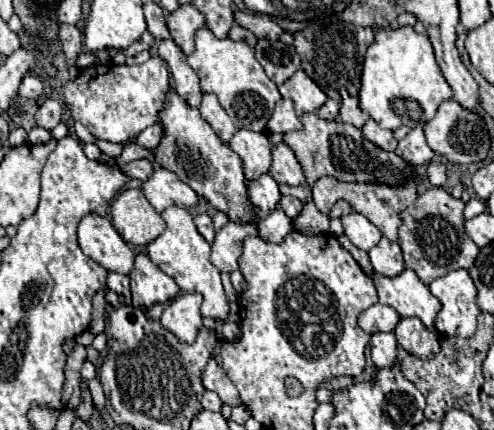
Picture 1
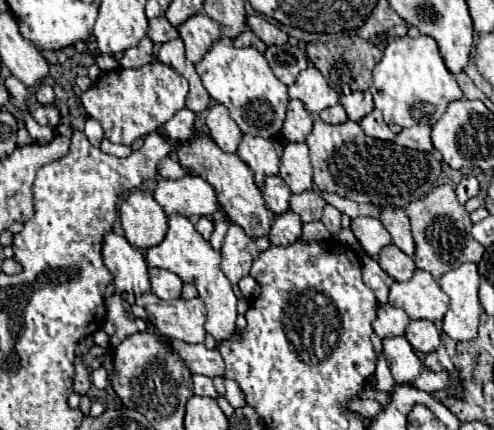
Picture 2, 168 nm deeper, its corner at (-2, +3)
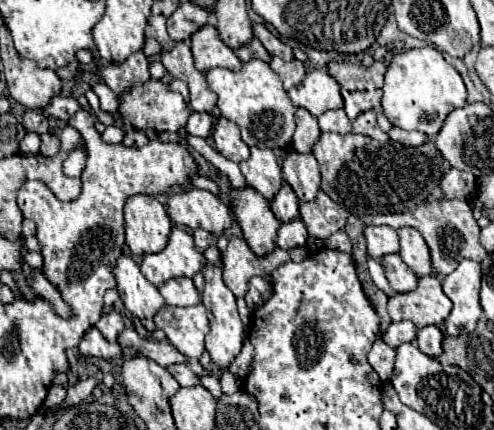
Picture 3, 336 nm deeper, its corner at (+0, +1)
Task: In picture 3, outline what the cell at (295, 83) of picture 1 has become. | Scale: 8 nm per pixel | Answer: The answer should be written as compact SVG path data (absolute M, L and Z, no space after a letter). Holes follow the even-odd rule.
M312 69L306 73L304 81L298 87L288 91L294 107L308 109L314 117L330 109L344 107L340 85L328 75L326 69Z

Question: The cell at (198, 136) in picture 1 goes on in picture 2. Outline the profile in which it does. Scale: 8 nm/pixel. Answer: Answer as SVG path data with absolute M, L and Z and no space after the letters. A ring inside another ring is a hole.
M194 135L192 141L184 141L178 149L176 149L176 159L180 161L180 165L184 165L188 171L192 171L194 175L204 177L216 191L216 197L220 201L220 205L224 207L224 211L228 213L232 223L238 223L248 237L264 237L270 233L272 229L272 221L276 219L276 215L268 209L262 191L256 187L252 171L248 169L248 165L244 165L244 161L240 161L238 155L232 153L224 153L210 137L204 135Z

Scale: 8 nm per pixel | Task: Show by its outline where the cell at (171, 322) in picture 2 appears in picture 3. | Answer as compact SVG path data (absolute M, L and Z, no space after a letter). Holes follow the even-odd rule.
M202 303L192 307L162 307L154 315L158 329L166 333L170 343L188 357L188 367L198 375L220 377L222 369L210 371L200 365L200 355L204 353L204 337L208 333L208 315Z

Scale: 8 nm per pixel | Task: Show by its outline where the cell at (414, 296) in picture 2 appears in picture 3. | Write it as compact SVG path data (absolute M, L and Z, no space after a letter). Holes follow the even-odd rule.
M436 275L418 279L418 287L410 293L396 293L388 299L388 313L392 321L412 321L416 327L440 325L452 309L452 301L442 293Z

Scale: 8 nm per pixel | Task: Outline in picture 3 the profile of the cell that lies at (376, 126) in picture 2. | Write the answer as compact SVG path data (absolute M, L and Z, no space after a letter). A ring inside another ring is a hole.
M366 111L366 113L358 115L352 123L354 123L354 133L368 135L368 137L372 137L372 139L378 139L380 143L390 141L390 137L378 127L378 123L376 123L376 113L374 113L374 111Z

